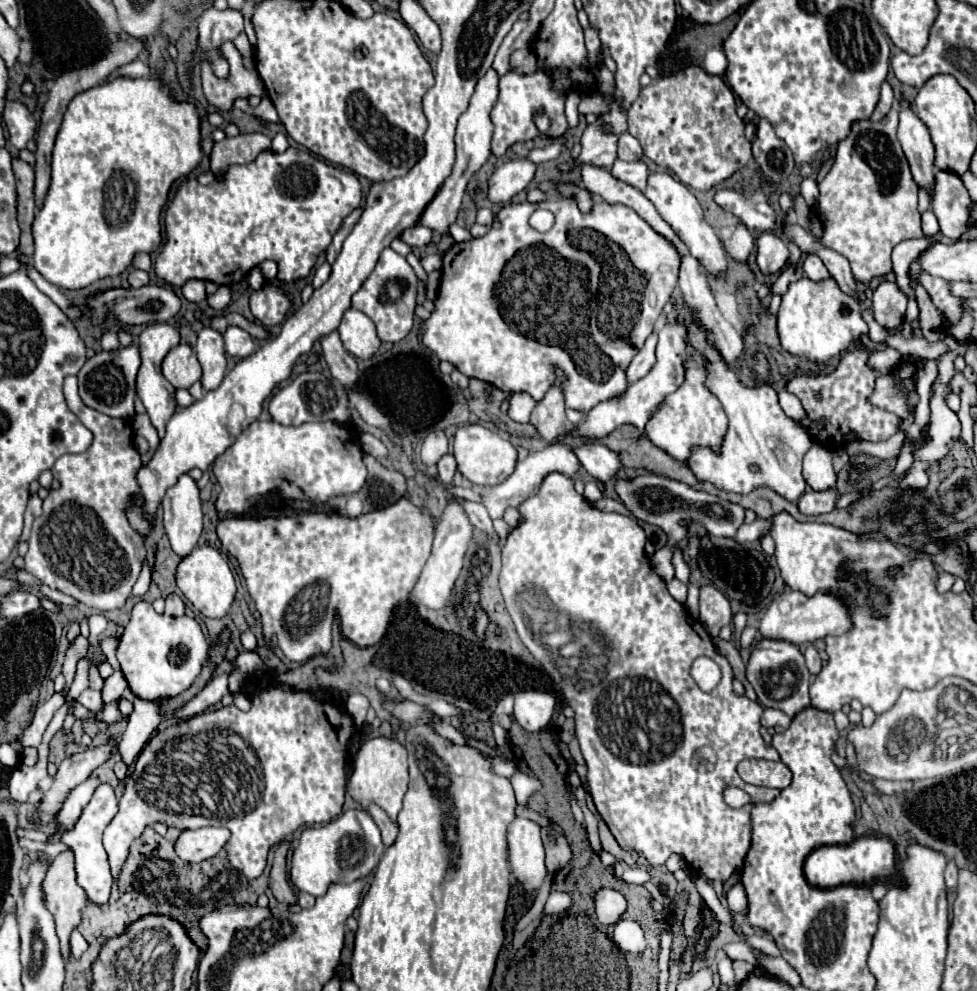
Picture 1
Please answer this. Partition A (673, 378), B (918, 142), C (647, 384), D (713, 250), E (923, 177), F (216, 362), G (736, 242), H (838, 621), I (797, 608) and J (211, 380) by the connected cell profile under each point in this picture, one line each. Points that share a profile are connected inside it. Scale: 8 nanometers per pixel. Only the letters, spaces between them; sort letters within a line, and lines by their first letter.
A C
B E
D
F J
G
H I

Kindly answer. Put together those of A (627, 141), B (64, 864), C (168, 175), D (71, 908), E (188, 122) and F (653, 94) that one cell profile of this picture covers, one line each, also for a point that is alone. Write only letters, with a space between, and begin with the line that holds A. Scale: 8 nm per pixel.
A
B D
C E
F

